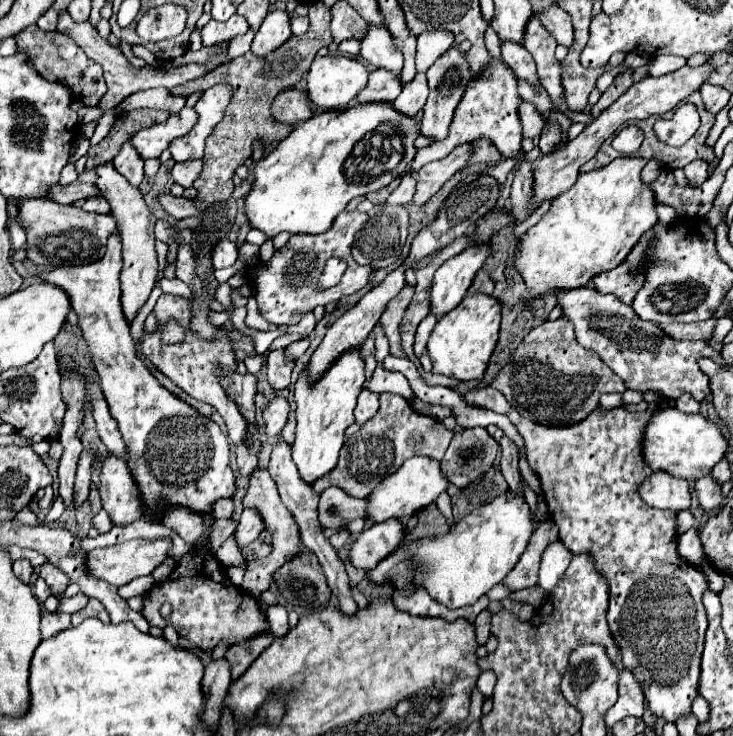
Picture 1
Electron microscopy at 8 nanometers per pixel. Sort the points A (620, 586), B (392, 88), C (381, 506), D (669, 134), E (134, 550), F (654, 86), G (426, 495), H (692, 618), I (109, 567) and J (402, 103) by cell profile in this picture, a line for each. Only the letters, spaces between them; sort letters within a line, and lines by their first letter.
A H
B
C G
D
E I
F
J

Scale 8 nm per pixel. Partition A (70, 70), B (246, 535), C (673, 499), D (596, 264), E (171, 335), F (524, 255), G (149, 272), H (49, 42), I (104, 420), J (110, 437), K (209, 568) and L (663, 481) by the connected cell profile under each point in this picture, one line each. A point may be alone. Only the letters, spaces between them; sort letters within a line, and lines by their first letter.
A H
B
C L
D F
E
G
I J
K

